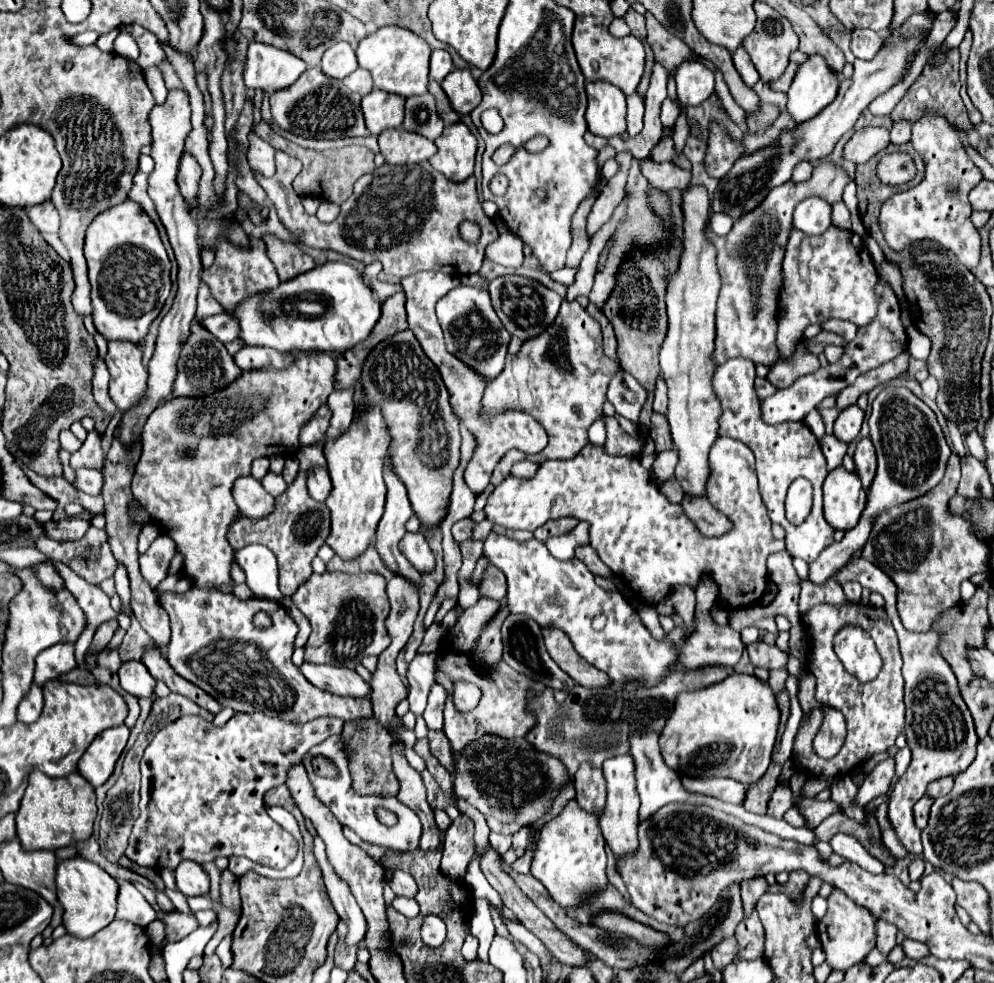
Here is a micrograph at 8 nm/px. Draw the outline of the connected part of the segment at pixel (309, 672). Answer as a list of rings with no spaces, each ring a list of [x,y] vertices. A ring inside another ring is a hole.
[[[304,662],[300,666],[304,678],[314,684],[320,690],[326,690],[330,694],[336,696],[354,696],[354,698],[362,698],[368,694],[370,686],[350,668],[338,668],[338,666],[320,666],[320,664],[310,664]],[[354,690],[362,690],[362,692],[354,692]]]

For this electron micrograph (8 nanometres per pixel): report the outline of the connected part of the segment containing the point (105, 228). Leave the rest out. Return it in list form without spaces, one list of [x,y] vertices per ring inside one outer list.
[[[126,200],[104,210],[88,226],[84,256],[92,284],[92,318],[106,340],[128,340],[138,344],[150,324],[162,312],[170,294],[170,258],[160,240],[156,224],[140,204]]]

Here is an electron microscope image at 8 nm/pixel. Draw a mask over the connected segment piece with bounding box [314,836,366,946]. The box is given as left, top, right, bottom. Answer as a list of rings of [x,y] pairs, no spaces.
[[[320,836],[314,838],[314,856],[322,868],[322,876],[324,876],[324,882],[326,882],[326,888],[328,888],[328,896],[338,912],[338,916],[342,920],[346,920],[348,924],[348,938],[346,938],[346,944],[358,944],[362,938],[364,938],[364,932],[366,932],[366,920],[364,920],[364,914],[360,910],[360,906],[356,904],[348,884],[344,884],[344,880],[340,880],[340,876],[336,876],[336,872],[332,872],[332,864],[328,864],[328,856],[326,856],[326,848],[324,848],[324,842],[320,840]]]

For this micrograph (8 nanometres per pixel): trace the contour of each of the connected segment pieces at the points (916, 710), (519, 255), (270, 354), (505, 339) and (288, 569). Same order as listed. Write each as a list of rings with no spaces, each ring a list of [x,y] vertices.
[[[858,558],[846,564],[846,570],[838,570],[832,580],[844,584],[848,580],[860,582],[862,586],[870,588],[872,592],[878,592],[886,600],[886,612],[888,618],[898,634],[900,640],[900,654],[902,654],[902,676],[904,676],[904,702],[906,702],[906,740],[912,750],[912,762],[906,770],[906,774],[896,782],[894,792],[890,796],[890,822],[906,846],[906,850],[914,856],[922,854],[922,842],[920,842],[920,830],[916,828],[912,820],[912,806],[924,796],[928,782],[938,780],[942,776],[956,776],[958,772],[964,772],[974,756],[976,756],[976,744],[978,736],[974,732],[974,722],[970,716],[970,710],[966,708],[956,676],[948,662],[938,652],[940,632],[930,634],[916,634],[904,630],[900,624],[900,616],[896,614],[896,584],[888,574],[884,574],[878,566],[872,562]]]
[[[512,232],[500,234],[500,238],[486,248],[486,258],[494,260],[494,262],[498,262],[502,266],[520,268],[522,260],[524,260],[522,240],[516,238]]]
[[[242,348],[234,354],[236,366],[242,370],[252,370],[252,368],[284,368],[294,362],[292,352],[276,352],[272,348]]]
[[[458,286],[436,304],[436,314],[450,354],[468,364],[474,372],[480,372],[480,376],[486,380],[494,380],[504,370],[510,334],[494,312],[488,290],[476,286]]]
[[[324,444],[302,446],[298,450],[296,458],[300,460],[300,472],[298,472],[296,480],[284,490],[284,494],[276,498],[276,510],[270,516],[260,518],[260,520],[240,516],[228,530],[228,542],[234,550],[240,550],[248,544],[264,544],[266,548],[270,548],[276,554],[276,558],[278,558],[278,584],[280,584],[280,592],[284,596],[292,596],[296,592],[296,588],[300,584],[304,584],[304,580],[308,580],[308,576],[312,576],[312,560],[330,532],[328,508],[324,508],[324,504],[320,504],[320,502],[312,500],[306,490],[308,468],[316,466],[316,464],[326,466]]]

